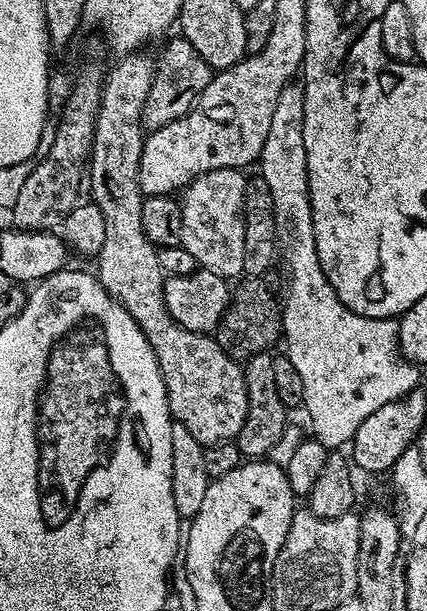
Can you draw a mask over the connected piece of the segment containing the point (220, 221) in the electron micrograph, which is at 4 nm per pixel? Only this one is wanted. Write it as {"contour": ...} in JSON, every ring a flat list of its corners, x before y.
{"contour":[[231,167,230,169,214,169,213,171,207,171,199,175,193,183,188,184,183,188,182,196,179,200,180,212,182,213,182,237,180,238,180,246,184,247,191,256,196,258,197,264,203,270,210,273,218,273,224,279,229,281,235,280,237,277,244,275,244,262,242,261,242,245,244,244,244,185,246,182,246,175,243,170]]}

